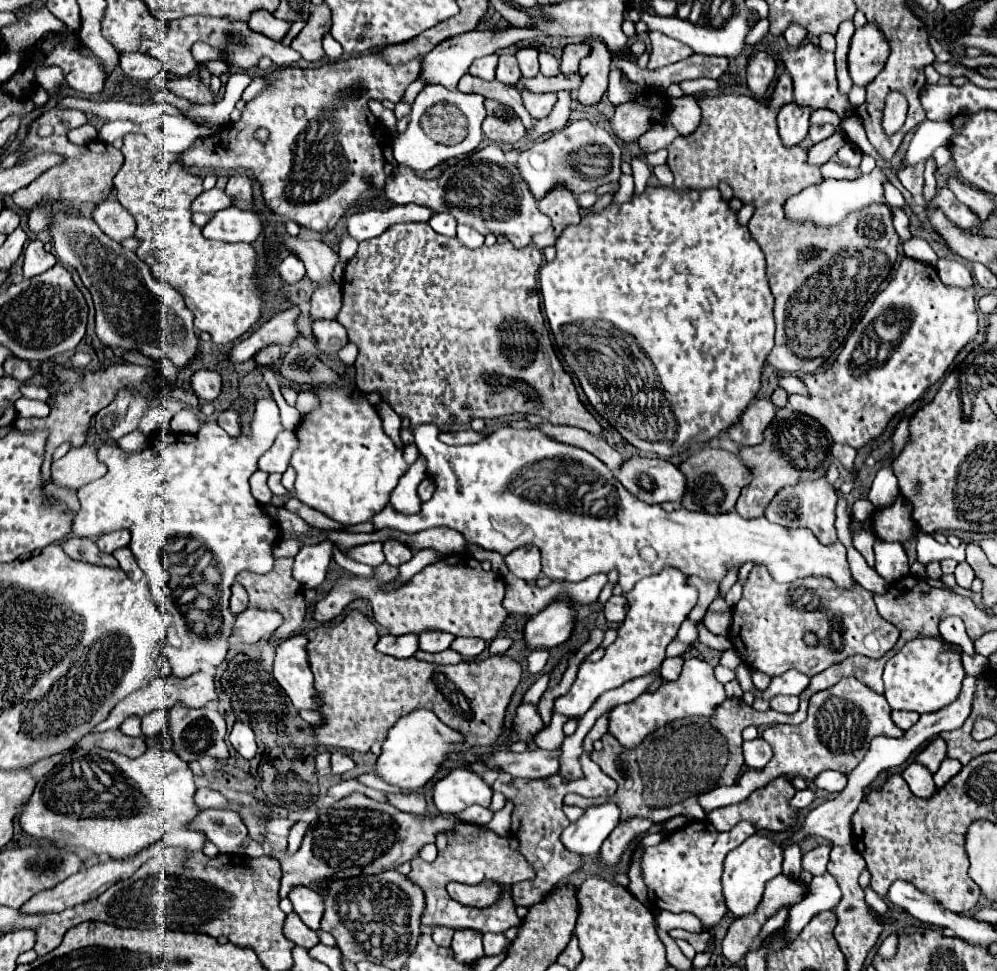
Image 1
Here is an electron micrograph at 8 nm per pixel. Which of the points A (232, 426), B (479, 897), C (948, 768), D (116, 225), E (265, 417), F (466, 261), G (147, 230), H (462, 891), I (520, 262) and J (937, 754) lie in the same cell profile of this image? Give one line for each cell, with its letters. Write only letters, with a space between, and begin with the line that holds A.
A
B H
C
D
E
F I
G
J

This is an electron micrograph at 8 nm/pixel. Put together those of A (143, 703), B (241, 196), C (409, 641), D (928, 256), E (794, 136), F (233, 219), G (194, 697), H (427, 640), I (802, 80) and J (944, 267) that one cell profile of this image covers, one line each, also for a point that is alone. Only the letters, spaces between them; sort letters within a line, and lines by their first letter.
A G
B
C
D
E
F
H
I
J

